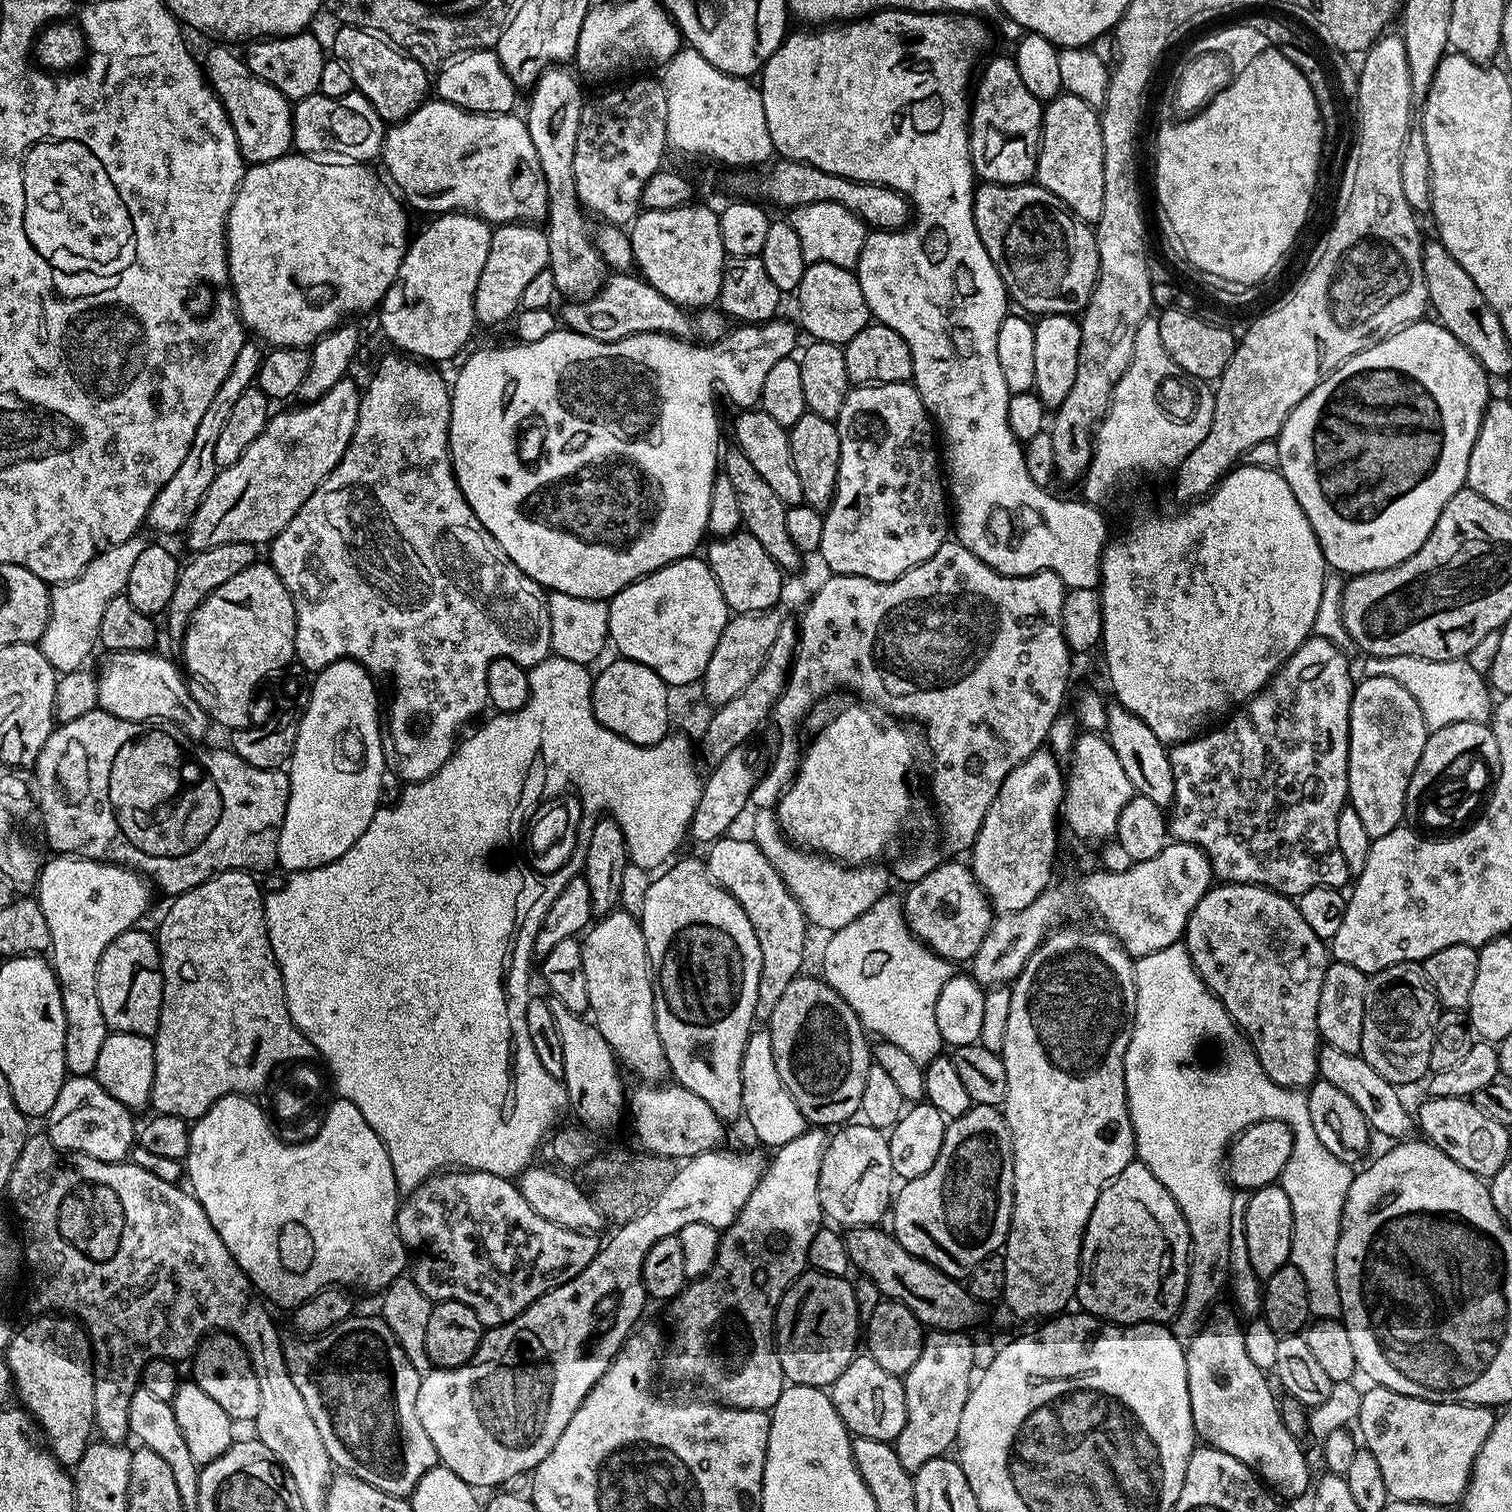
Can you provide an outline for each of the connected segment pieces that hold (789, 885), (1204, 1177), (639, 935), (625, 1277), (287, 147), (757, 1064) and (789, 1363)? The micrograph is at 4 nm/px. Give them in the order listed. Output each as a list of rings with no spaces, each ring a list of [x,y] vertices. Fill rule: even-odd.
[[[762,806],[752,820],[752,836],[757,851],[773,868],[785,889],[795,900],[803,917],[822,928],[824,932],[847,925],[859,914],[870,908],[882,893],[890,887],[892,879],[888,869],[882,864],[845,866],[834,860],[823,860],[793,845],[784,837],[773,809]]]
[[[1184,938],[1171,940],[1162,946],[1162,950],[1146,954],[1135,961],[1131,969],[1132,1017],[1130,1034],[1122,1054],[1124,1126],[1128,1130],[1133,1157],[1145,1164],[1154,1178],[1172,1192],[1174,1202],[1178,1202],[1182,1210],[1182,1218],[1186,1218],[1192,1239],[1188,1285],[1184,1291],[1184,1303],[1170,1327],[1177,1336],[1191,1338],[1209,1315],[1208,1307],[1229,1283],[1230,1208],[1234,1188],[1226,1175],[1225,1164],[1230,1146],[1235,1145],[1253,1126],[1275,1116],[1293,1122],[1307,1121],[1306,1094],[1300,1086],[1294,1085],[1297,1083],[1281,1080],[1264,1065],[1248,1032],[1240,1027],[1224,1005],[1212,981],[1205,977],[1194,955],[1193,945],[1191,948]]]
[[[613,909],[585,933],[581,944],[589,984],[590,1008],[599,1033],[610,1042],[616,1057],[629,1070],[658,1082],[665,1076],[670,1060],[658,1027],[658,1005],[652,981],[649,952],[643,925],[628,912]]]
[[[747,1150],[738,1153],[718,1153],[718,1152],[697,1152],[689,1155],[688,1160],[683,1165],[677,1167],[674,1178],[670,1178],[666,1190],[662,1190],[662,1194],[658,1194],[658,1198],[654,1198],[654,1202],[642,1214],[638,1214],[633,1220],[623,1221],[619,1225],[620,1228],[612,1236],[609,1244],[605,1243],[600,1251],[590,1262],[590,1266],[586,1266],[586,1270],[582,1270],[573,1280],[568,1280],[565,1284],[560,1284],[556,1288],[539,1296],[528,1308],[524,1309],[522,1314],[518,1314],[510,1322],[499,1324],[496,1328],[490,1328],[485,1331],[483,1338],[480,1339],[478,1350],[468,1359],[468,1363],[460,1364],[456,1368],[437,1368],[423,1373],[420,1377],[420,1385],[418,1386],[418,1418],[422,1418],[422,1426],[426,1430],[426,1434],[430,1434],[430,1442],[434,1442],[436,1447],[436,1455],[439,1463],[443,1467],[448,1468],[454,1474],[458,1474],[458,1478],[462,1478],[462,1482],[466,1482],[474,1490],[480,1488],[492,1488],[504,1486],[507,1480],[512,1480],[515,1476],[531,1473],[542,1462],[542,1458],[546,1458],[546,1454],[550,1454],[550,1450],[554,1446],[554,1442],[558,1442],[558,1438],[562,1438],[562,1430],[566,1430],[566,1426],[570,1422],[570,1418],[574,1414],[574,1410],[578,1410],[580,1403],[586,1398],[586,1394],[594,1385],[602,1378],[602,1374],[612,1364],[612,1359],[616,1357],[617,1352],[624,1347],[624,1341],[628,1339],[630,1333],[637,1327],[640,1315],[644,1312],[644,1300],[646,1301],[646,1293],[644,1291],[644,1259],[646,1254],[654,1246],[654,1242],[658,1242],[667,1236],[675,1236],[682,1230],[682,1226],[690,1226],[690,1222],[706,1222],[706,1226],[714,1226],[718,1230],[728,1227],[738,1218],[738,1214],[742,1210],[742,1206],[746,1206],[746,1202],[750,1198],[750,1194],[754,1194],[754,1186],[758,1186],[758,1182],[762,1178],[766,1167],[765,1157],[760,1157],[756,1152],[747,1152]]]
[[[228,68],[222,69],[220,82],[218,78],[218,91],[224,98],[224,105],[228,107],[233,122],[236,123],[240,146],[249,161],[265,164],[293,155],[298,144],[298,112],[293,105],[274,94],[274,90],[253,80],[244,70],[231,72]]]
[[[771,1055],[747,1057],[744,1066],[744,1095],[742,1109],[748,1119],[748,1128],[752,1136],[760,1144],[775,1146],[782,1142],[799,1140],[809,1135],[810,1122],[802,1110],[798,1110],[798,1102],[790,1098],[790,1090],[782,1086],[782,1078],[778,1078],[778,1070],[774,1066]]]
[[[808,1270],[784,1291],[784,1296],[776,1307],[774,1343],[776,1352],[780,1355],[780,1365],[784,1371],[785,1381],[789,1385],[805,1384],[811,1388],[827,1389],[858,1355],[856,1343],[859,1340],[861,1343],[862,1321],[856,1301],[856,1290],[851,1279]]]

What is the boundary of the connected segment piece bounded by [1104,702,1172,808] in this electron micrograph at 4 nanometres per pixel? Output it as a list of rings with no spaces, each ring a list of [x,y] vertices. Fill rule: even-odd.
[[[1115,703],[1109,706],[1104,722],[1108,744],[1126,773],[1129,787],[1166,808],[1172,792],[1172,772],[1163,754],[1163,739],[1158,738],[1159,733],[1143,717],[1133,714],[1123,703]]]

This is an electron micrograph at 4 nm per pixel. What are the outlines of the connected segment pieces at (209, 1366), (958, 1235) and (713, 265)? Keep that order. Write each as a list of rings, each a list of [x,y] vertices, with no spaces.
[[[212,1334],[200,1341],[191,1361],[194,1382],[226,1410],[233,1421],[255,1421],[260,1409],[258,1378],[252,1369],[252,1359],[248,1357],[240,1341],[231,1334]]]
[[[973,1103],[970,1114],[966,1114],[961,1120],[955,1121],[955,1123],[949,1127],[944,1149],[942,1150],[942,1154],[938,1154],[938,1158],[934,1158],[934,1166],[930,1166],[930,1170],[926,1170],[926,1174],[907,1181],[903,1187],[904,1189],[902,1189],[901,1192],[899,1189],[899,1191],[895,1193],[894,1203],[890,1208],[890,1221],[892,1220],[890,1228],[896,1240],[907,1252],[914,1254],[918,1258],[922,1258],[926,1262],[930,1262],[935,1268],[947,1274],[947,1276],[955,1276],[957,1278],[968,1277],[970,1270],[974,1270],[974,1266],[978,1266],[978,1262],[982,1262],[982,1258],[997,1255],[997,1253],[1003,1249],[1004,1242],[1008,1239],[1008,1227],[1012,1221],[1014,1154],[1010,1151],[1009,1130],[1007,1122],[1004,1120],[1003,1111],[1001,1111],[996,1104]]]
[[[699,198],[689,199],[689,204],[684,204],[685,202],[677,203],[675,206],[668,207],[664,212],[659,212],[656,216],[646,216],[643,214],[637,215],[638,218],[635,222],[631,223],[631,233],[633,235],[633,245],[634,245],[634,253],[638,254],[639,262],[641,263],[641,267],[645,269],[646,278],[648,283],[651,285],[656,292],[660,292],[664,298],[671,303],[674,302],[676,304],[682,305],[682,308],[690,309],[690,308],[698,308],[703,307],[705,305],[710,305],[715,303],[720,296],[721,285],[723,283],[723,274],[724,274],[724,266],[727,261],[726,249],[724,246],[724,235],[723,235],[723,227],[722,227],[722,212],[717,205],[707,201],[701,200]]]

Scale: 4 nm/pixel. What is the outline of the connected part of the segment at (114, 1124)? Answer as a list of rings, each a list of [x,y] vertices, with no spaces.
[[[97,1077],[66,1078],[60,1085],[57,1104],[48,1115],[46,1126],[61,1147],[85,1151],[99,1161],[123,1163],[136,1142],[137,1124],[123,1101],[105,1090]]]

